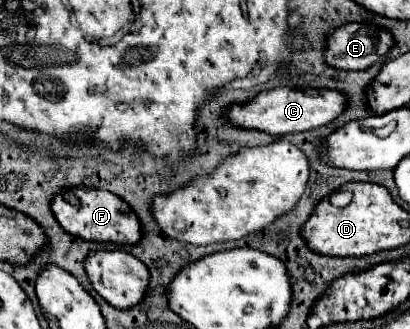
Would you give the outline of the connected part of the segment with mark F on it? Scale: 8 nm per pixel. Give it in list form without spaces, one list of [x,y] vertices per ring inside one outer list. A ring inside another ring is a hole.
[[[77,188],[73,190],[73,194],[75,194],[73,202],[65,200],[63,194],[57,194],[57,198],[53,198],[53,214],[69,234],[93,242],[115,242],[115,244],[137,244],[141,240],[143,236],[141,222],[127,202],[121,202],[121,198],[103,190]]]

